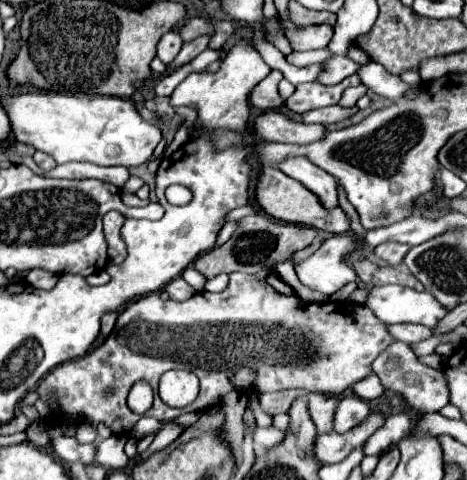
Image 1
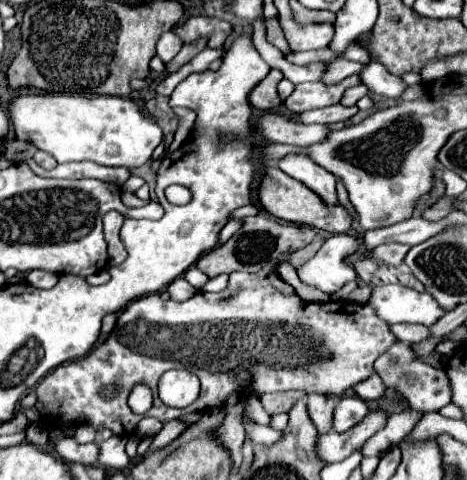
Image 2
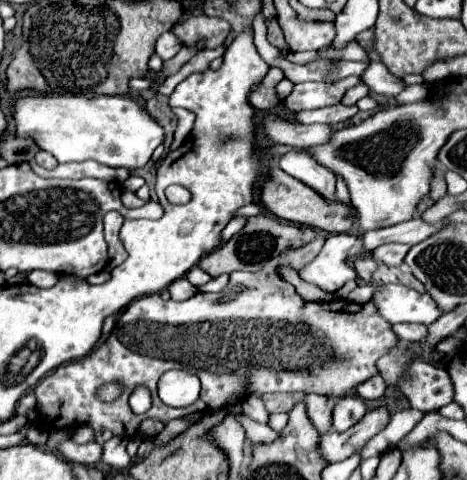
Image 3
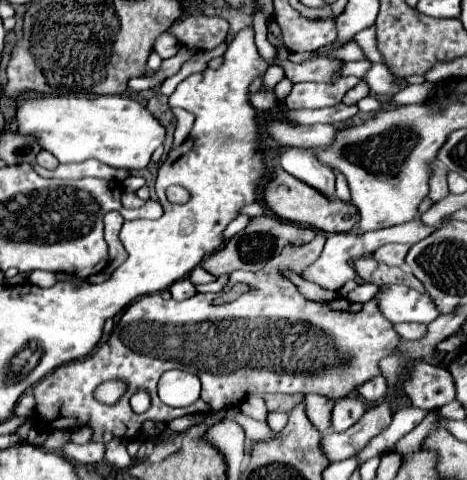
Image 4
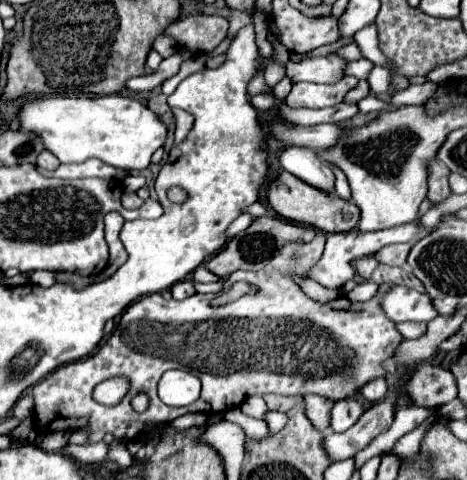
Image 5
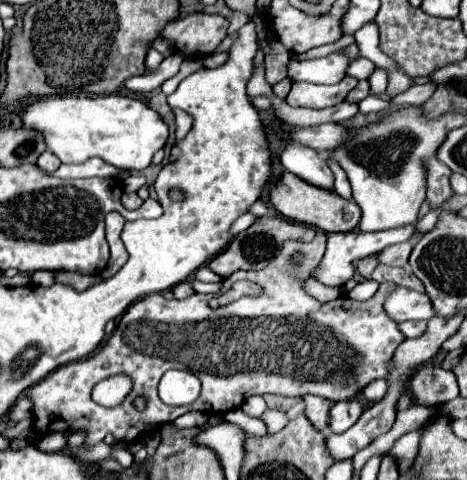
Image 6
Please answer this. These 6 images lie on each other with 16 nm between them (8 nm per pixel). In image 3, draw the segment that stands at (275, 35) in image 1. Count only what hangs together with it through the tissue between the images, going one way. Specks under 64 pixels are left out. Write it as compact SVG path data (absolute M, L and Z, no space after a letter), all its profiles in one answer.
M276 18L267 19L266 26L267 40L278 49L289 52L289 48L284 40L283 32Z

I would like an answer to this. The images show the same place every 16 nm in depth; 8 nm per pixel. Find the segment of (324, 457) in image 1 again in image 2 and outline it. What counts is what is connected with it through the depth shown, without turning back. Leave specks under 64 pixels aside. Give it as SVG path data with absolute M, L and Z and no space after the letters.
M370 412L360 424L356 424L356 428L352 428L344 434L338 434L338 432L320 434L318 442L316 442L316 454L326 464L342 462L356 448L362 448L364 442L374 432L378 432L384 424L386 424L386 414L384 412Z

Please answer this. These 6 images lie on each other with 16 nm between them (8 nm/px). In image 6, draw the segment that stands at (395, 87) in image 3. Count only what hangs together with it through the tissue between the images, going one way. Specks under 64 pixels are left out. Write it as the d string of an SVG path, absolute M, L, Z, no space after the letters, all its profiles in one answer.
M374 70L368 78L372 94L384 94L388 88L388 74L384 70Z

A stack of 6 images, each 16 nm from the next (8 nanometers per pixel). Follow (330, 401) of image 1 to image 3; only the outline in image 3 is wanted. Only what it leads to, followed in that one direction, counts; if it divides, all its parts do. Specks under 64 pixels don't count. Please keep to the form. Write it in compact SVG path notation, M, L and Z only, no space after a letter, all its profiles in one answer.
M308 394L306 396L306 408L312 424L320 434L328 432L332 428L332 408L336 406L336 400L320 394Z

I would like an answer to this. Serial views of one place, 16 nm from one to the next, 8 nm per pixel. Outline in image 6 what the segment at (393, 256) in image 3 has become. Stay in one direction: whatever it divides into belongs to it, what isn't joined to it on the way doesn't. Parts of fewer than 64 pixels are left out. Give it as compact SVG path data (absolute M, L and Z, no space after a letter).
M414 242L392 244L392 246L386 246L384 250L380 250L380 254L376 254L376 258L378 258L378 262L390 264L390 266L404 266L408 262L412 246L414 246Z

